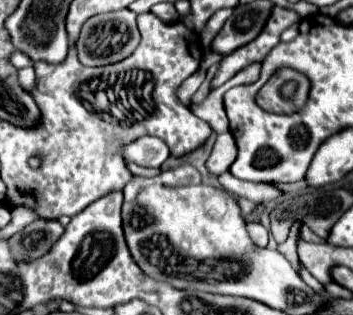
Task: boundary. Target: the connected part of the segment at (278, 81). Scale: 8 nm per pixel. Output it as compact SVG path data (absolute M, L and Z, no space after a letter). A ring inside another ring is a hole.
M281 69L279 73L275 73L275 77L271 77L260 89L256 96L257 104L265 111L271 113L295 113L299 111L309 95L309 81L305 75L293 71L293 69ZM293 81L299 87L299 93L295 93L291 99L285 99L281 95L281 87Z

